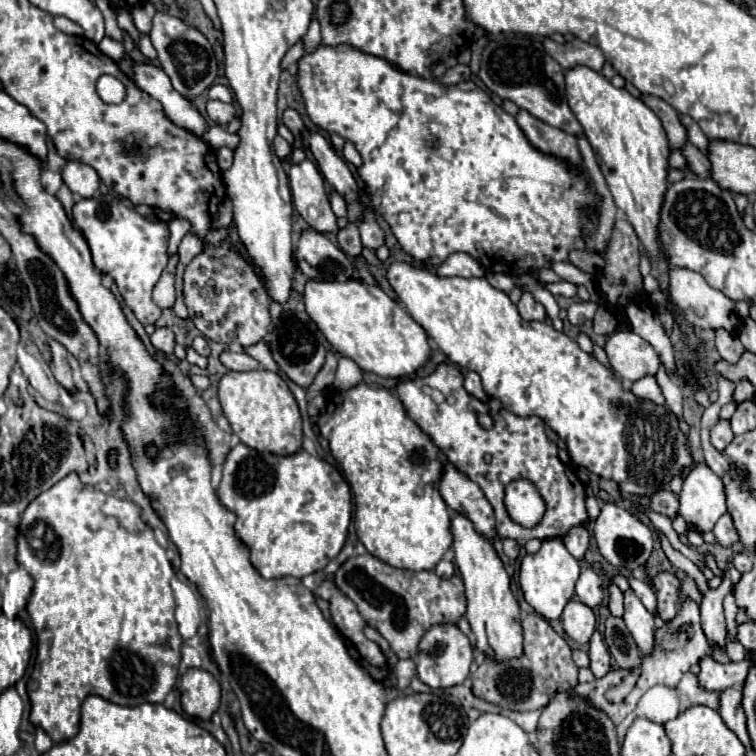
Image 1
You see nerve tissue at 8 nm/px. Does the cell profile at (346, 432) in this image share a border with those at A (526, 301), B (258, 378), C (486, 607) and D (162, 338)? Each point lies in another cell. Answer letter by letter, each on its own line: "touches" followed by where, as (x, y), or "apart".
A: apart
B: apart
C: touches (451, 535)
D: apart

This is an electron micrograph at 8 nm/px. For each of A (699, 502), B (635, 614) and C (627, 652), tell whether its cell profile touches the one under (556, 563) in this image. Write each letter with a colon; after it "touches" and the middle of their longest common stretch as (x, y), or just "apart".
A: apart
B: apart
C: apart

